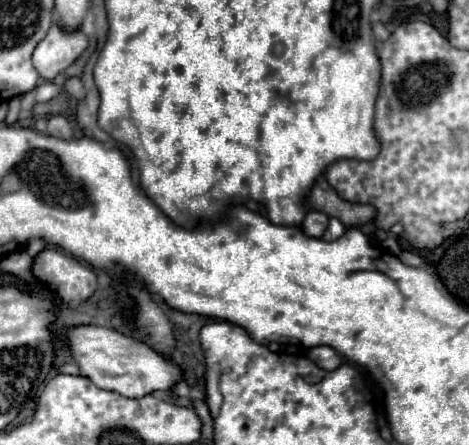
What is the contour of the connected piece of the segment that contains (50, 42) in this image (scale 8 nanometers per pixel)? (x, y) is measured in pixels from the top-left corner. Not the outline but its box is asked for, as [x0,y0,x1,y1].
[33,24,89,80]

